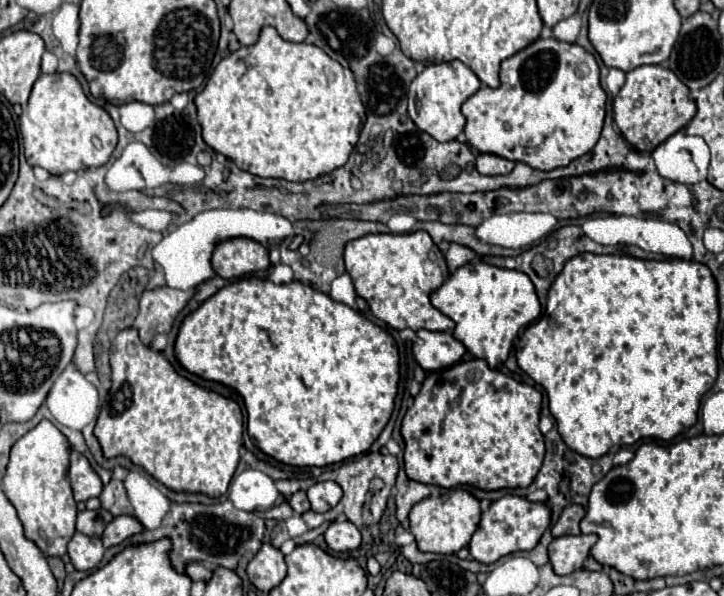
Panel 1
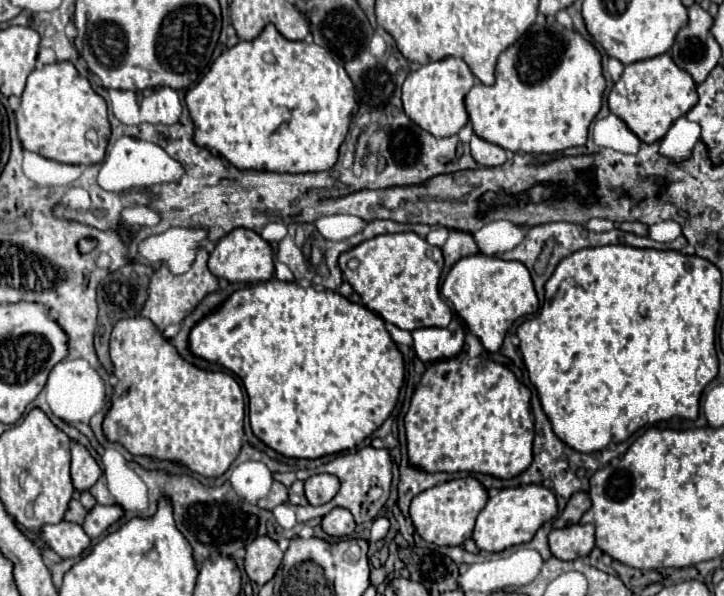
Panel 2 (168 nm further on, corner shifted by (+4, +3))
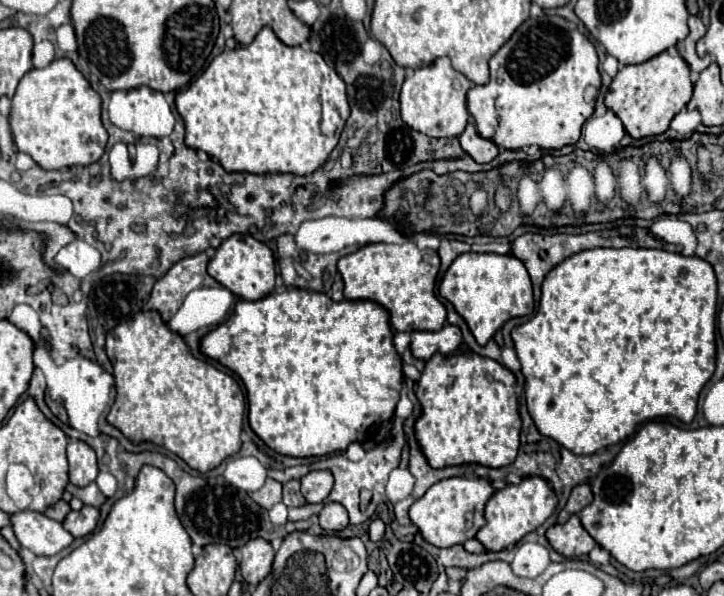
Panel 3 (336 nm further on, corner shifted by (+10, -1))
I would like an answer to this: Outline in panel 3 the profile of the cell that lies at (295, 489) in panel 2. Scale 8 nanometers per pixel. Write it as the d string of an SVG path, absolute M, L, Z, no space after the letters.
M289 480L283 484L283 504L285 506L303 506L305 498L299 490L299 480Z

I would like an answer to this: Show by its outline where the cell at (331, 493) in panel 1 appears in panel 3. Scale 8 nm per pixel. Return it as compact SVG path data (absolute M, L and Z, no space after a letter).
M313 470L301 478L301 494L307 502L323 502L333 488L333 474L329 470Z

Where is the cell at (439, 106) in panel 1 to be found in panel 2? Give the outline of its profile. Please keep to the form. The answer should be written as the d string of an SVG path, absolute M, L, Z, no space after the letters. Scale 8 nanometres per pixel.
M443 58L429 62L411 72L403 84L403 108L405 114L435 138L447 138L457 134L467 124L467 112L463 98L475 84L475 76L461 58Z

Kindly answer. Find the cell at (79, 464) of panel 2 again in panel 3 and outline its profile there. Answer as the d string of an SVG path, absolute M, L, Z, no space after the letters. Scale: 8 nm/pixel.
M69 440L67 446L69 458L69 480L75 486L87 486L97 476L97 458L89 444L81 440Z

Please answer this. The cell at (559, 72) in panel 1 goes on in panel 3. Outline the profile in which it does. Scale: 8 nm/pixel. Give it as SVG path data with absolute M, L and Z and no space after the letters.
M563 16L529 18L489 60L489 84L469 90L469 114L475 118L481 136L509 150L531 144L545 150L575 144L581 136L581 126L595 110L595 98L601 88L597 62L597 50L591 40Z

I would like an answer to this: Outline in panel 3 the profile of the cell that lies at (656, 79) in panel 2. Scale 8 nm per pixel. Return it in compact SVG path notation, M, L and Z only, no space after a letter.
M661 52L643 64L623 66L605 94L605 106L619 116L631 138L643 138L663 134L673 116L691 100L691 92L693 82L687 62L679 54Z

